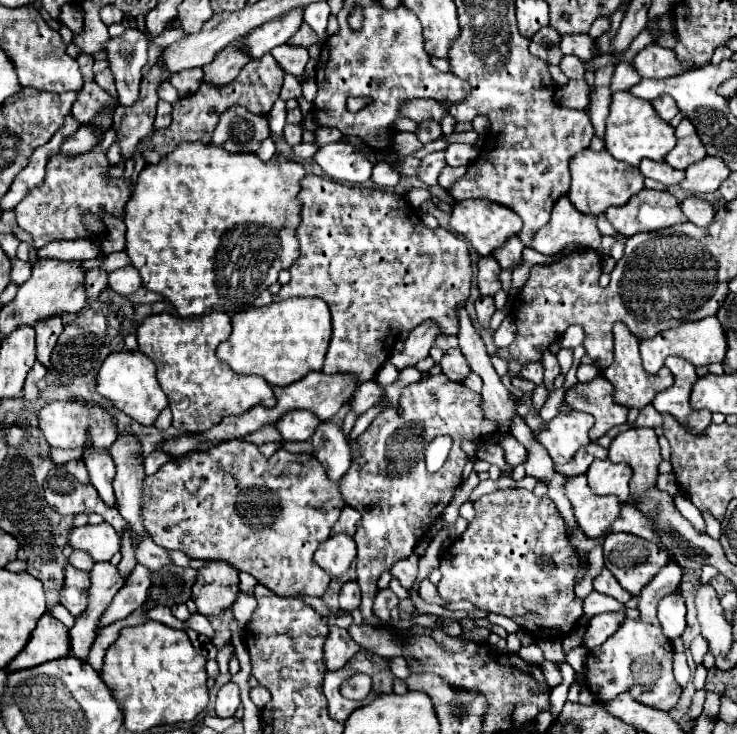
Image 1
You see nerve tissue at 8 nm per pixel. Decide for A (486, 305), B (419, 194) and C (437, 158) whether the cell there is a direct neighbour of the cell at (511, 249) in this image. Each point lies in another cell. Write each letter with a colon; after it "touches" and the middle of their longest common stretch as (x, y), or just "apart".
A: apart
B: apart
C: apart

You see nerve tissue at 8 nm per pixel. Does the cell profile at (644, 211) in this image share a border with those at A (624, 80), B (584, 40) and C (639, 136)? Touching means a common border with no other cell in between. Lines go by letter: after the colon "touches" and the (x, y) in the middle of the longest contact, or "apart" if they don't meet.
A: apart
B: apart
C: apart

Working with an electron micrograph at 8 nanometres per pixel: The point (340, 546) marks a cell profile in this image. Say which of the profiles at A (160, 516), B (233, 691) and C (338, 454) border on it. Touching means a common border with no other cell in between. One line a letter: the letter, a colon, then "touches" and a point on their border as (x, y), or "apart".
A: touches (316, 563)
B: apart
C: apart

